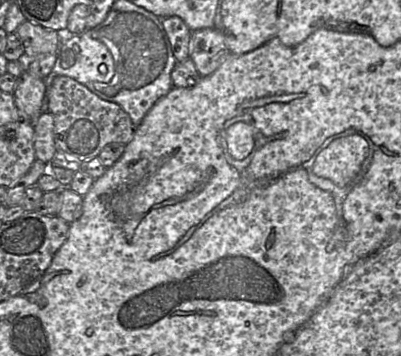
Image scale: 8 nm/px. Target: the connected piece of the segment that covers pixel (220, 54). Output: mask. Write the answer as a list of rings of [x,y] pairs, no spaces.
[[[214,29],[191,31],[190,56],[200,77],[212,74],[229,56],[223,35]]]

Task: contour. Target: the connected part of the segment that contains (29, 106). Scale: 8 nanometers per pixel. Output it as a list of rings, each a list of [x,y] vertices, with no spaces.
[[[27,70],[18,78],[13,93],[19,114],[30,122],[36,121],[41,113],[45,92],[44,79],[30,74]]]

